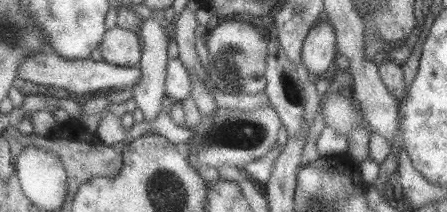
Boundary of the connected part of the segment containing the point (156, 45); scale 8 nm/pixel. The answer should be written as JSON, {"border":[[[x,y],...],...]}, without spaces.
{"border":[[[149,18],[142,25],[141,33],[144,44],[144,55],[141,66],[143,66],[143,77],[133,90],[135,101],[143,111],[147,123],[155,123],[161,115],[161,99],[165,97],[165,71],[167,71],[167,37],[163,33],[163,27],[159,25],[159,18]]]}

